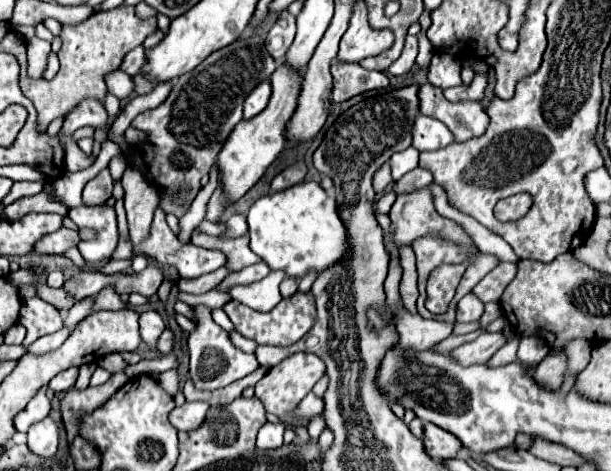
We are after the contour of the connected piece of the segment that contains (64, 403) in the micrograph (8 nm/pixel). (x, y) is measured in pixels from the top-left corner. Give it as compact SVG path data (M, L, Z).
M123 372L113 374L109 382L105 382L103 386L97 388L85 388L85 390L77 390L71 388L65 398L61 400L61 414L63 414L63 424L67 428L67 438L69 442L77 436L79 430L79 416L89 414L93 410L97 410L99 406L103 406L123 384L127 382L127 376Z

